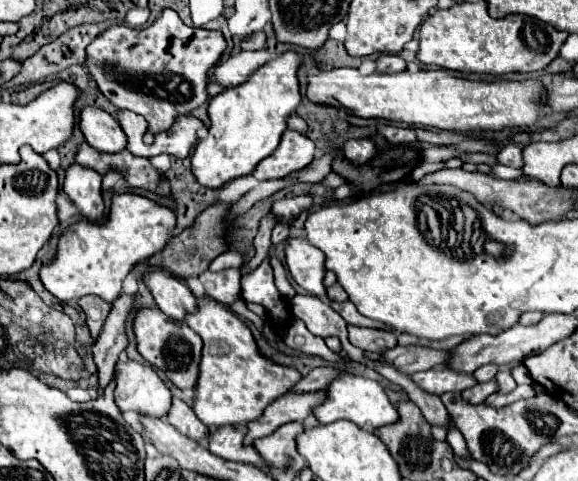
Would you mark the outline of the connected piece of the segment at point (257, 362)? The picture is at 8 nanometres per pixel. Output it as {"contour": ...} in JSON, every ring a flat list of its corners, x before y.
{"contour":[[202,295,196,297,198,309,186,315,186,325,192,327,204,341,198,369,198,383,192,411,208,427,250,423,262,415,268,403,288,393,300,381,300,373,290,367,276,365,258,353,254,337,246,323,226,305]]}

